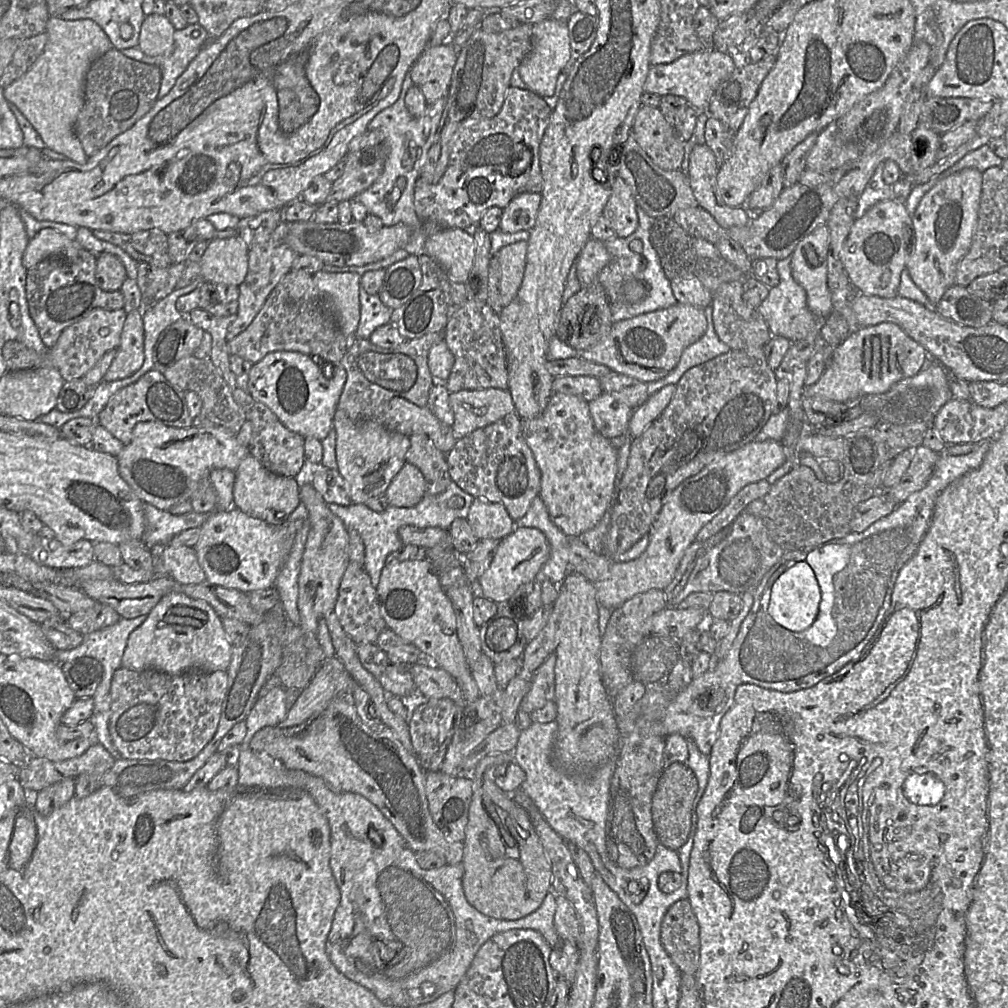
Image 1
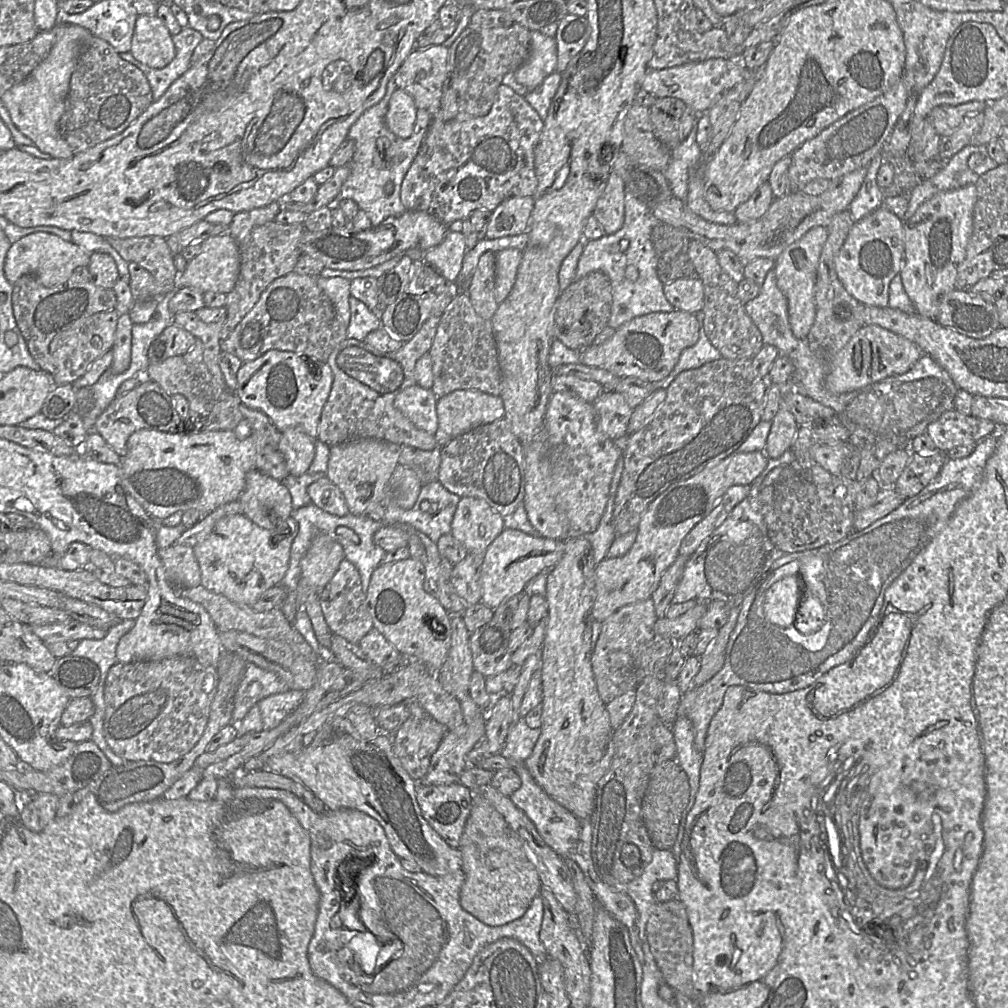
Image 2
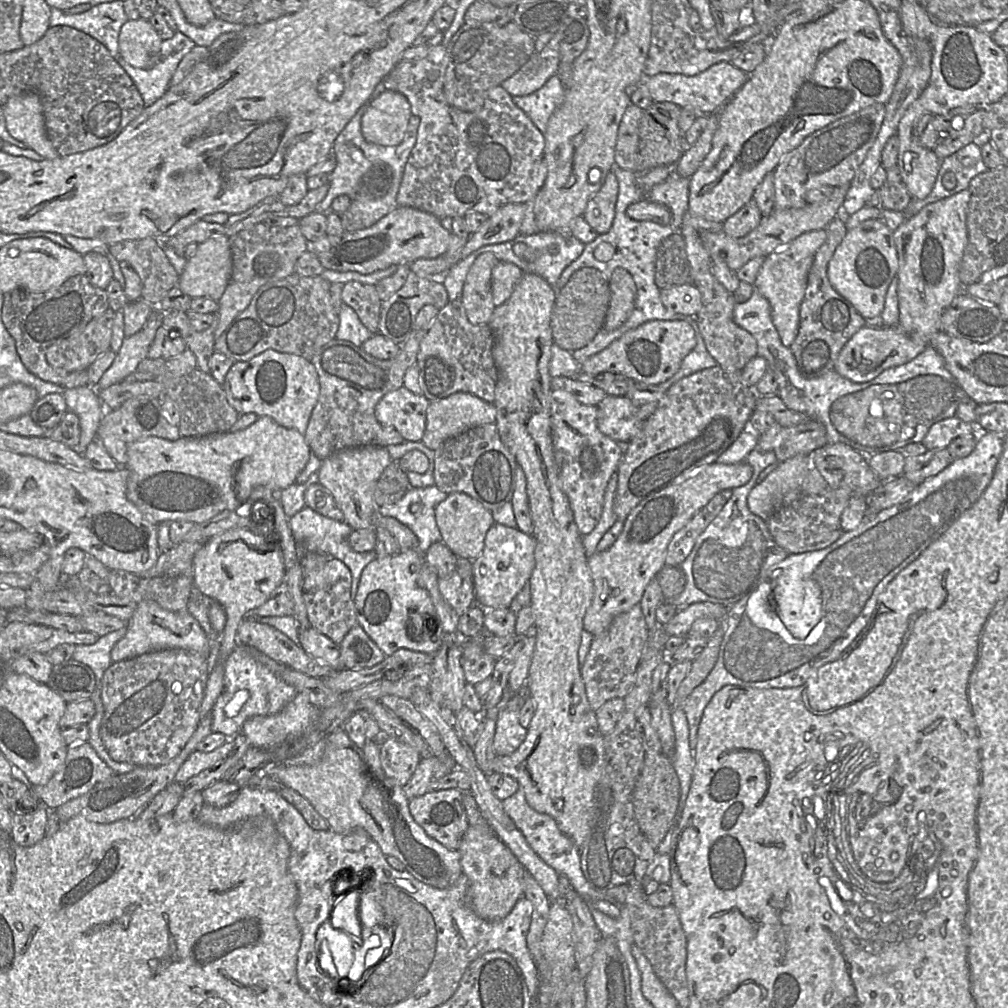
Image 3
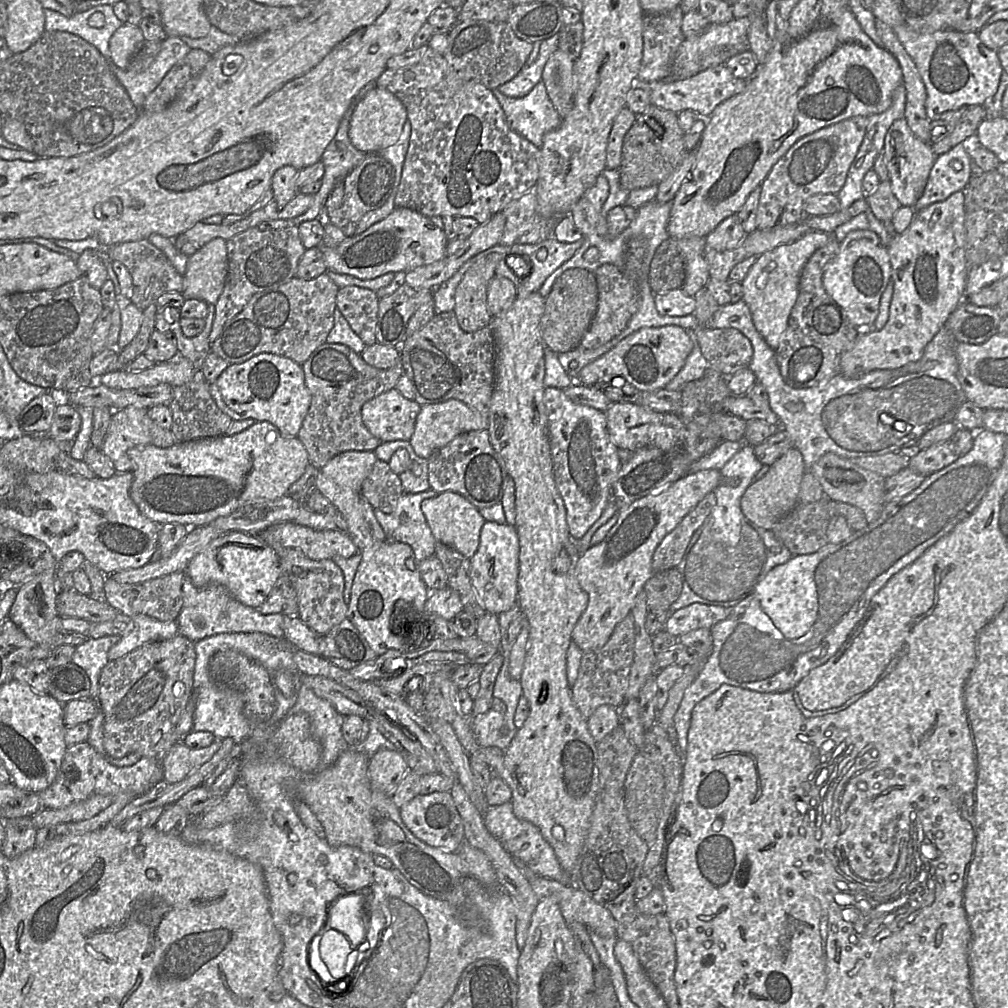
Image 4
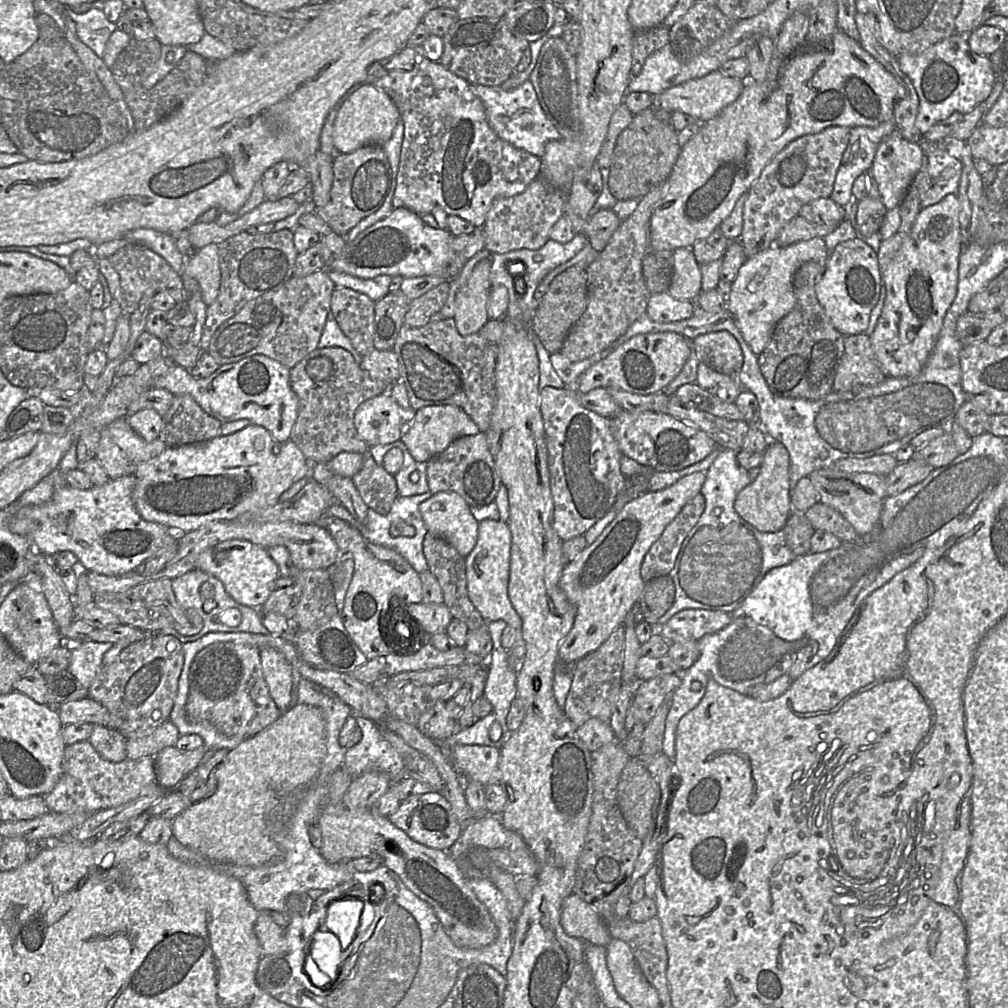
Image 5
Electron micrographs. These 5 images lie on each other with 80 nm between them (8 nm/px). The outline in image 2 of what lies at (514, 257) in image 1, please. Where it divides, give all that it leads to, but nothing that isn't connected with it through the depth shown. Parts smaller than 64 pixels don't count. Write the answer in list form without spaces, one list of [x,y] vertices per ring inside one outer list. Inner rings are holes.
[[[507,248],[496,253],[495,299],[501,304],[511,293],[523,252],[516,248]]]

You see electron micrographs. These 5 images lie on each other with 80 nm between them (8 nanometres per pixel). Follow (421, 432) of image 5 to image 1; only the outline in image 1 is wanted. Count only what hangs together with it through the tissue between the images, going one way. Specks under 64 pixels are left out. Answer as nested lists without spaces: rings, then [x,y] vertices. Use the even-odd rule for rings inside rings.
[[[488,388],[450,393],[454,420],[450,426],[456,440],[515,413],[508,389]]]

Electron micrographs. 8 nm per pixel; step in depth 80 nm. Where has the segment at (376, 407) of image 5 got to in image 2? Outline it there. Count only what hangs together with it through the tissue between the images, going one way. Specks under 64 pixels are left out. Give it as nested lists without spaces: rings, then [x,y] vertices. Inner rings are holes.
[[[416,384],[407,387],[397,395],[394,406],[416,427],[435,434],[438,427],[436,411],[438,399],[431,388],[423,388]]]

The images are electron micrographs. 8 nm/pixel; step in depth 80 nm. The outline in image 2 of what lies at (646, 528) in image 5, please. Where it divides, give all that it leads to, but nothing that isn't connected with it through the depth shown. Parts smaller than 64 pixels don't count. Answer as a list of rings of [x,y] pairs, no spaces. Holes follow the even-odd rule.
[[[764,451],[735,452],[715,466],[677,483],[658,496],[641,519],[635,542],[628,553],[621,557],[606,557],[596,565],[593,621],[602,624],[623,606],[650,598],[663,574],[678,558],[681,543],[691,529],[715,508],[730,487],[754,483],[767,462],[768,456]]]

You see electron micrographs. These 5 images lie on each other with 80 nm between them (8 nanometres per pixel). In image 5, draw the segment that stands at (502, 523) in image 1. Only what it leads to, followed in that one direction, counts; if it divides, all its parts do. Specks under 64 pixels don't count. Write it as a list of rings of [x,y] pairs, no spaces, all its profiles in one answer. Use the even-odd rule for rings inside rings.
[[[452,491],[435,493],[423,501],[419,509],[429,533],[446,540],[464,558],[469,555],[477,542],[479,521],[472,515],[470,506],[463,497]]]

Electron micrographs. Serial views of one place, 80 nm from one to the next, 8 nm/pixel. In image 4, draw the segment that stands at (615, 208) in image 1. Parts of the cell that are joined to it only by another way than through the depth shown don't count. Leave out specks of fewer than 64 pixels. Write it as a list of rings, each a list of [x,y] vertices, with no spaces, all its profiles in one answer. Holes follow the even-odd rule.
[[[600,174],[594,185],[572,207],[569,215],[582,235],[607,233],[607,218],[603,216],[602,208],[608,195],[608,180]]]

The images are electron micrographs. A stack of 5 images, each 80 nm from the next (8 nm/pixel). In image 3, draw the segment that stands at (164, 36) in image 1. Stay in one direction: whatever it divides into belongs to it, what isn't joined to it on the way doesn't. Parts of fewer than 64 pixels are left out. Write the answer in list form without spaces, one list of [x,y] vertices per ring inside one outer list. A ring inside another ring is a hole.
[[[149,19],[128,20],[121,28],[118,37],[119,52],[132,67],[150,69],[161,57],[163,40]]]

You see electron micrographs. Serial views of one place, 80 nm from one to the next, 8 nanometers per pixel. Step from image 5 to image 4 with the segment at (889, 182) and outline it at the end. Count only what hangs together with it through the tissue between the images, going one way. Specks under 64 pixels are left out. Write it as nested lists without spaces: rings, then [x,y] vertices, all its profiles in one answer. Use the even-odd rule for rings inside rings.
[[[903,117],[895,121],[886,133],[882,152],[891,189],[901,206],[913,207],[922,197],[936,157],[931,145],[919,140]]]

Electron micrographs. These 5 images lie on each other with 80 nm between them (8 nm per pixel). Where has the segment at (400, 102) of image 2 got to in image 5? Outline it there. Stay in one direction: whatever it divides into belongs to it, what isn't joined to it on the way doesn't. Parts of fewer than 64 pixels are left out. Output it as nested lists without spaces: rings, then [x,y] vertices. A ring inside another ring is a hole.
[[[362,83],[337,113],[333,128],[334,146],[339,153],[350,153],[369,144],[382,146],[391,138],[400,119],[400,112],[387,93],[374,84]]]

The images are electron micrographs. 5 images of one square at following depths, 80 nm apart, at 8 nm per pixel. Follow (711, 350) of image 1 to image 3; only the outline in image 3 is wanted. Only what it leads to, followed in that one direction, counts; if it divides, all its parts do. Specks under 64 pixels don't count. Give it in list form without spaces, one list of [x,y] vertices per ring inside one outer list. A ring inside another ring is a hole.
[[[698,330],[696,332],[696,339],[695,347],[685,356],[676,373],[665,382],[658,384],[658,389],[667,391],[683,377],[717,365],[715,359],[707,351]]]

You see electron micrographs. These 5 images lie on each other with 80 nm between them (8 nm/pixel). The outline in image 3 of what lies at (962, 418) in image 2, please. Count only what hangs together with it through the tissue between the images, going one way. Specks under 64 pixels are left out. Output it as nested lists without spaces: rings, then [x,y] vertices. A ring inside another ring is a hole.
[[[953,416],[930,427],[922,444],[927,450],[943,449],[957,437],[974,434],[978,436],[980,432],[975,423],[967,423]]]

